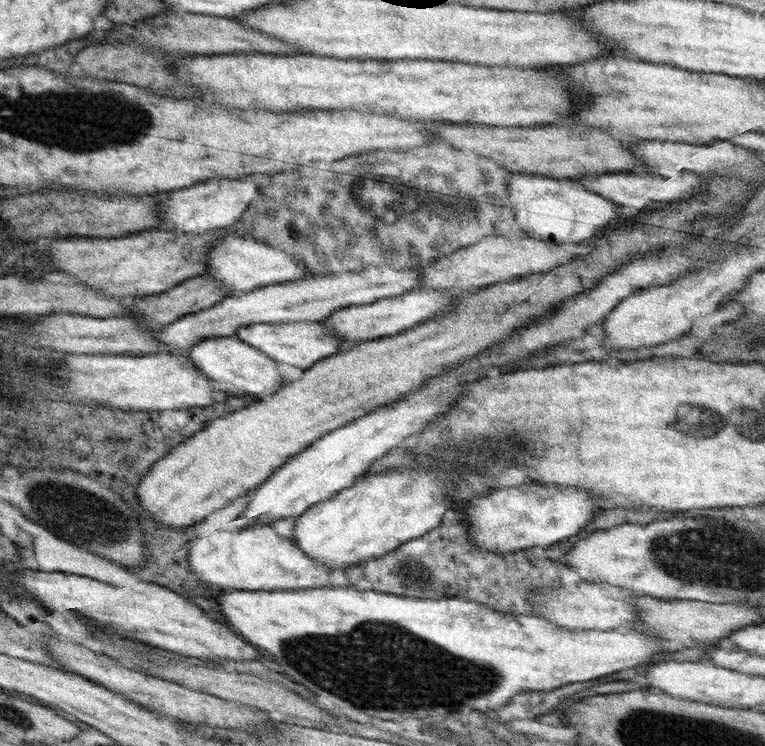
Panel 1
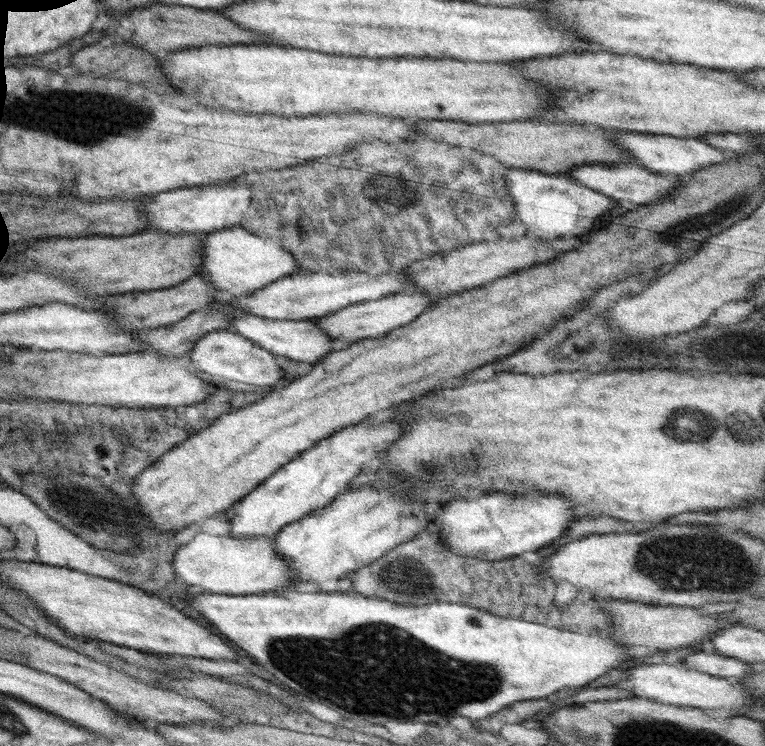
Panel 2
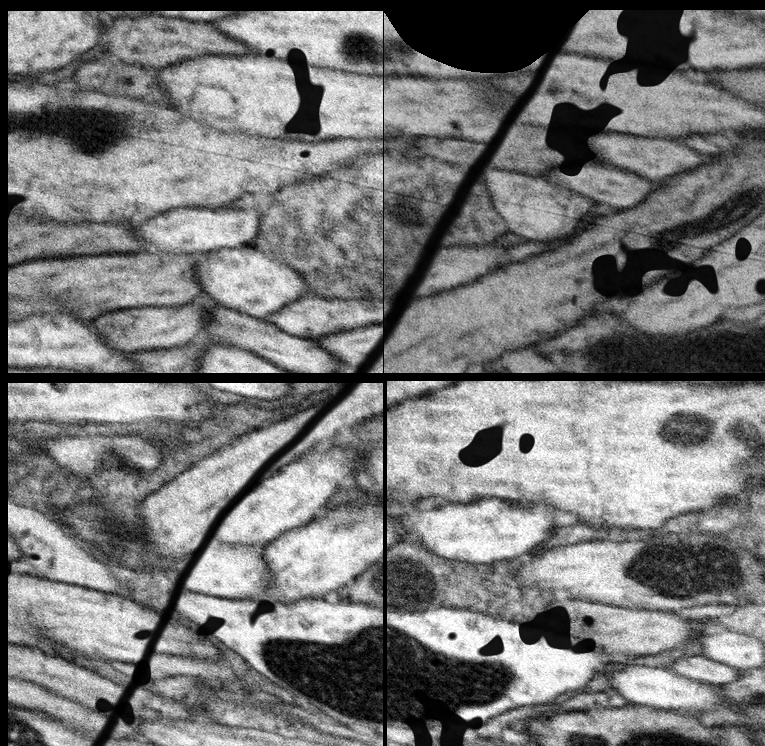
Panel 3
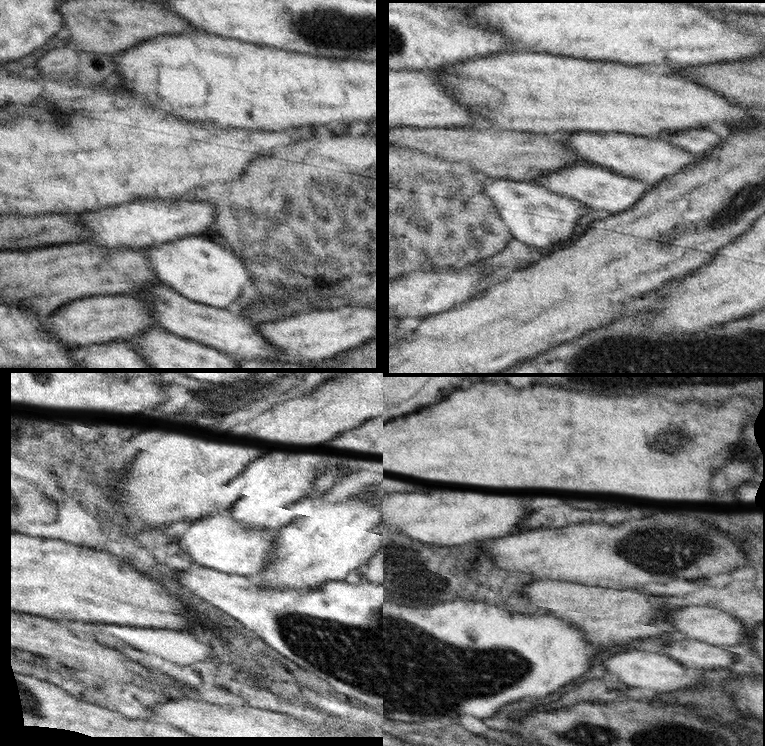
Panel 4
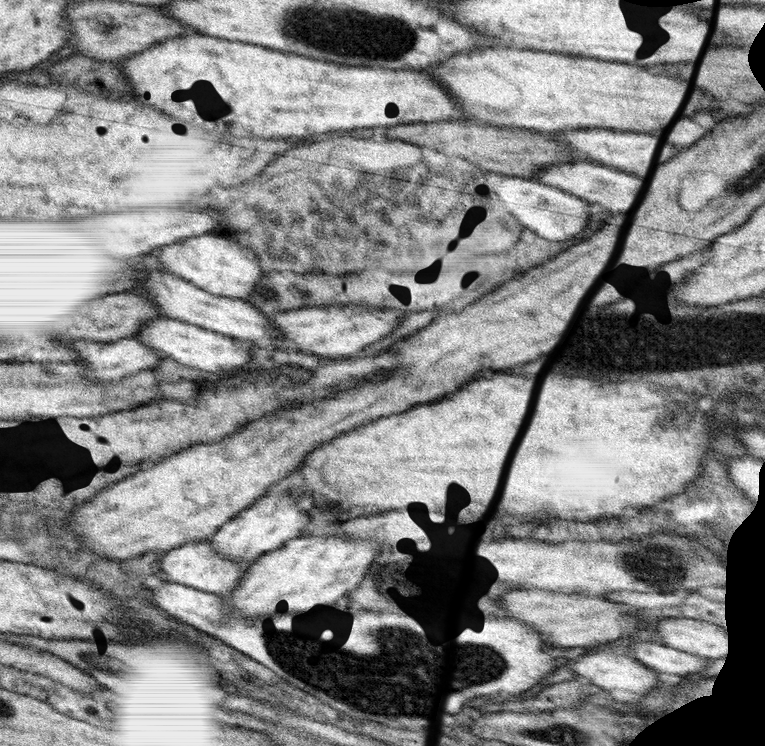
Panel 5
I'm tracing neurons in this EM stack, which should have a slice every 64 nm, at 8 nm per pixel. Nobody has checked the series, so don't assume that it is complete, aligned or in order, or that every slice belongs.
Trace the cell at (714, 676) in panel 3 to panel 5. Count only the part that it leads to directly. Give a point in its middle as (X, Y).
(656, 656)

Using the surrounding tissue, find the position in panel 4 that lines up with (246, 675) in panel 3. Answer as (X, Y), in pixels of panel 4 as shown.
(266, 655)

